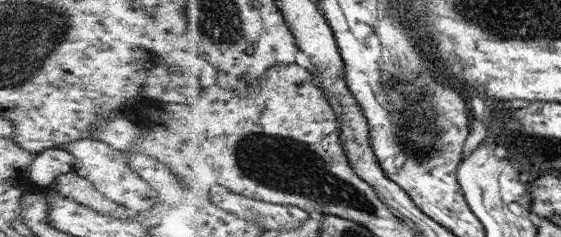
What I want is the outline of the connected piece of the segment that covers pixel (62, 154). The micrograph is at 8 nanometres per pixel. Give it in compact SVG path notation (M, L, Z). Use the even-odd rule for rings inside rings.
M53 147L35 155L27 171L27 178L32 184L47 188L62 174L74 170L74 156L66 149Z

